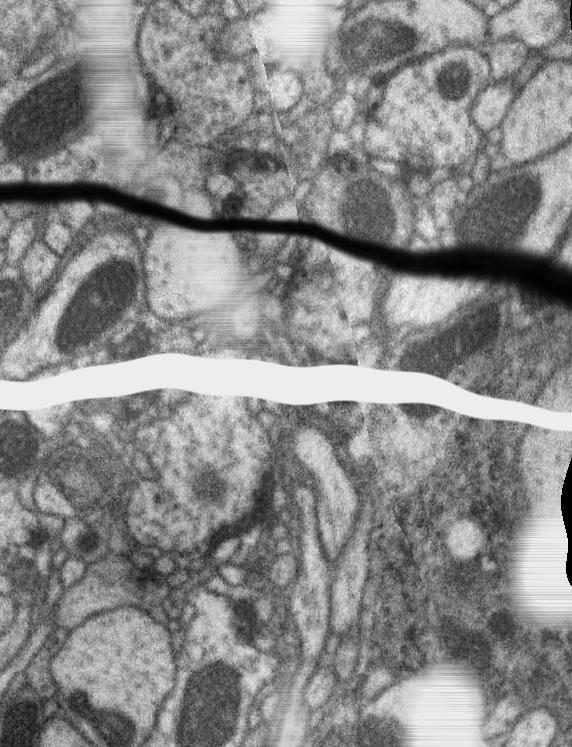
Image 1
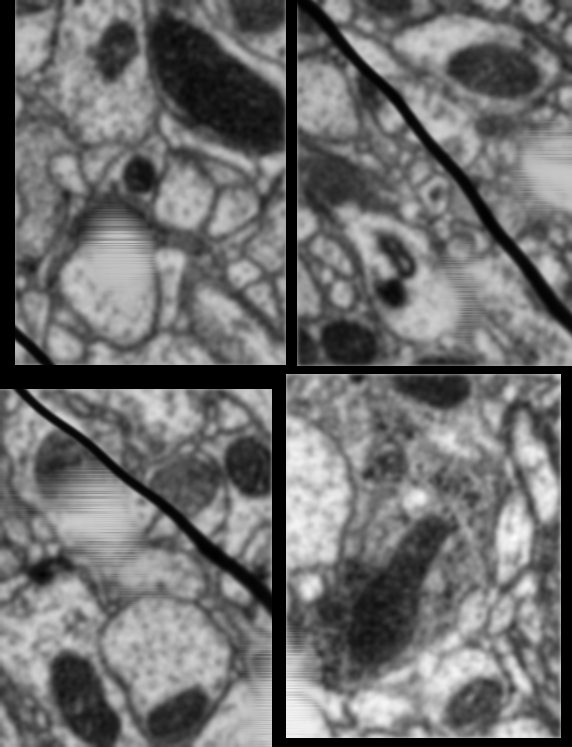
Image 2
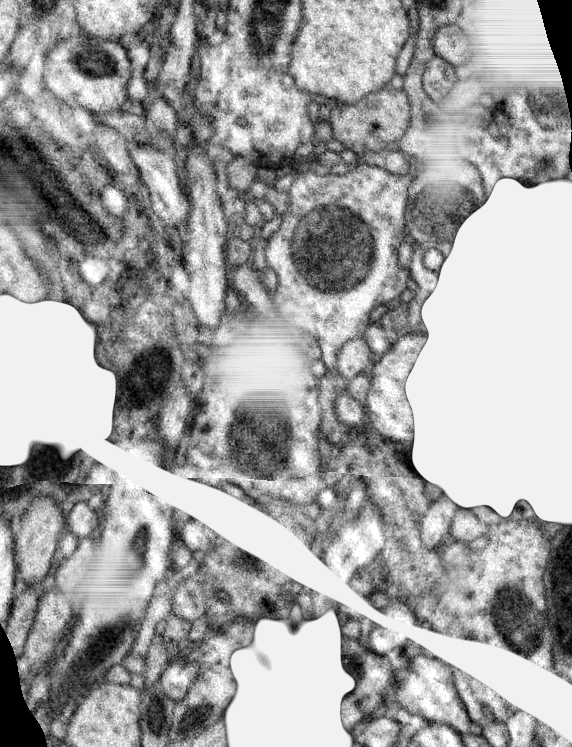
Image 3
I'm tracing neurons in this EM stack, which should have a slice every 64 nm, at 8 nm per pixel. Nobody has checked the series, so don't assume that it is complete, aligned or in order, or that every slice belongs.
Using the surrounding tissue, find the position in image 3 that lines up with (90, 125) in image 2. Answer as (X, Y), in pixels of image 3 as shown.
(473, 563)

